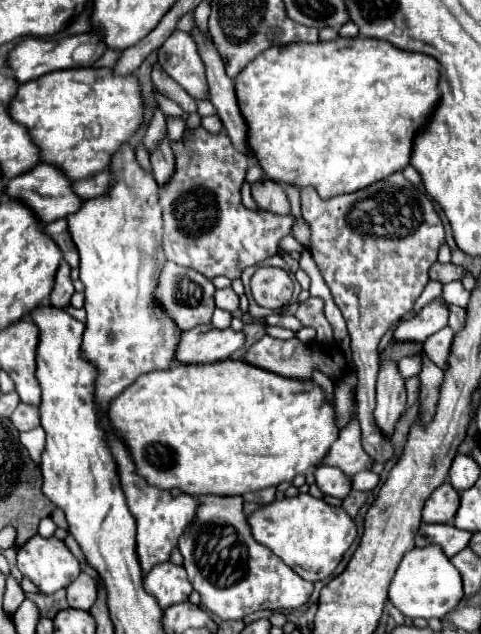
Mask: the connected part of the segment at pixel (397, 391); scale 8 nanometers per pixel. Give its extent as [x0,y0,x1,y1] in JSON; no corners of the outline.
[374,362,406,436]

